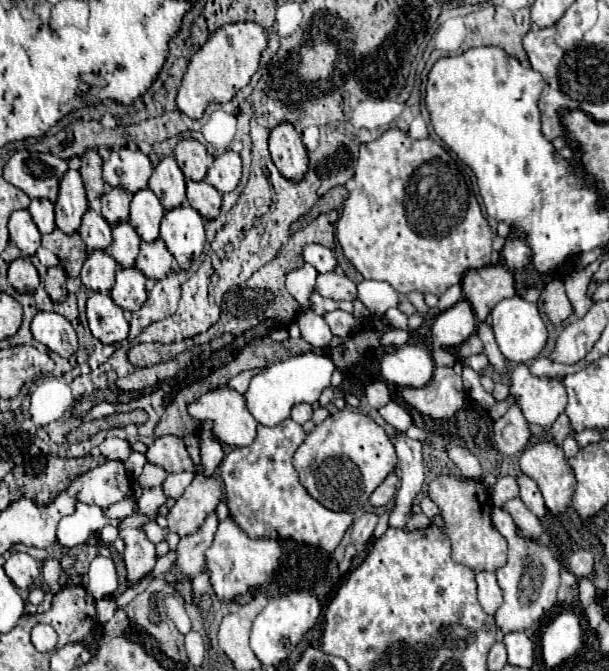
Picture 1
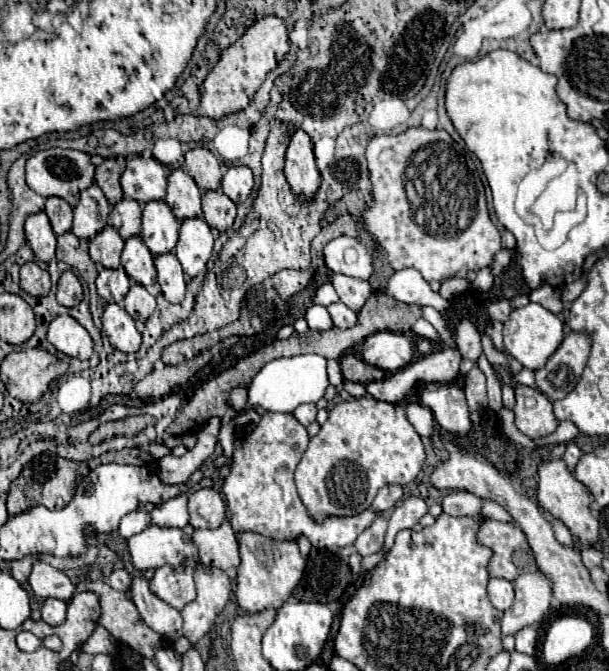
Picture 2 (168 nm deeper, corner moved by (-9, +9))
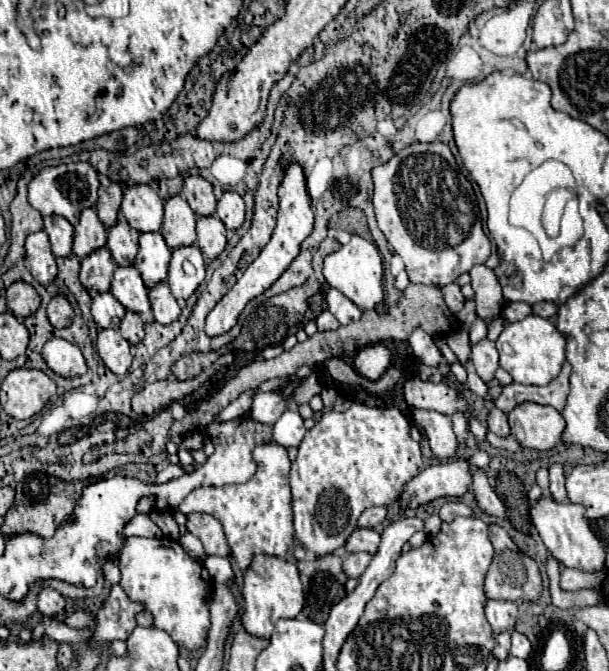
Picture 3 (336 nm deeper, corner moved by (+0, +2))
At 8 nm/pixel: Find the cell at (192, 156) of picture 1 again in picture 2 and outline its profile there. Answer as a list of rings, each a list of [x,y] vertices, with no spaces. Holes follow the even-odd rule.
[[[195,147],[185,153],[185,169],[201,191],[217,189],[221,183],[221,163],[207,147]]]

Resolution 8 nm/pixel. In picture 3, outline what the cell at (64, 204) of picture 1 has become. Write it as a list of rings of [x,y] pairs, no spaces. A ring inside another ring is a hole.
[[[88,208],[82,212],[80,222],[76,224],[74,234],[74,254],[78,258],[84,258],[92,254],[98,248],[106,246],[106,228],[102,226],[98,214],[94,208]]]

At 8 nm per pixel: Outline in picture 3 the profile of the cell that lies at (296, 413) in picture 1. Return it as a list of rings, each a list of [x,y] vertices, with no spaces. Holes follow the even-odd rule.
[[[286,410],[280,416],[280,420],[274,424],[272,440],[284,448],[298,448],[304,434],[306,434],[306,428],[300,414],[294,410]]]

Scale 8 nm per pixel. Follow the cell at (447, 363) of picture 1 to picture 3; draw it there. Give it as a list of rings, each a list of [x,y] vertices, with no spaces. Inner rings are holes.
[[[414,410],[412,416],[414,416],[414,424],[424,430],[434,458],[448,460],[456,454],[458,442],[452,430],[450,416],[432,410]]]

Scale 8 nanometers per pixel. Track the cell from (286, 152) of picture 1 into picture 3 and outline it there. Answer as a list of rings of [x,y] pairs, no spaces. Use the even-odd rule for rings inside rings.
[[[292,164],[288,170],[286,170],[286,176],[280,184],[280,190],[278,190],[278,196],[280,196],[280,210],[278,210],[278,220],[276,220],[276,228],[274,228],[274,234],[270,238],[270,242],[264,246],[264,250],[260,252],[260,256],[246,268],[246,272],[242,274],[242,278],[236,282],[236,286],[224,294],[224,298],[214,306],[214,310],[208,314],[206,318],[206,326],[204,326],[204,332],[210,336],[210,338],[216,338],[216,336],[222,336],[226,334],[236,322],[238,322],[238,316],[240,312],[244,310],[244,306],[260,296],[262,292],[266,292],[286,270],[288,266],[292,264],[292,260],[300,254],[300,244],[304,242],[304,238],[308,238],[308,234],[312,232],[312,224],[314,224],[314,212],[312,212],[312,204],[310,204],[310,198],[306,194],[306,180],[304,180],[304,174],[302,174],[302,168],[298,164]]]

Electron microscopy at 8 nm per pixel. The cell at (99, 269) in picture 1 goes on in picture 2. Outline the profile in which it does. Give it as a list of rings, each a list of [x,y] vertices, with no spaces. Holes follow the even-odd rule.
[[[101,267],[95,283],[97,283],[99,297],[107,303],[119,303],[121,305],[125,293],[129,291],[129,277],[125,275],[123,267],[117,267],[117,269]]]

